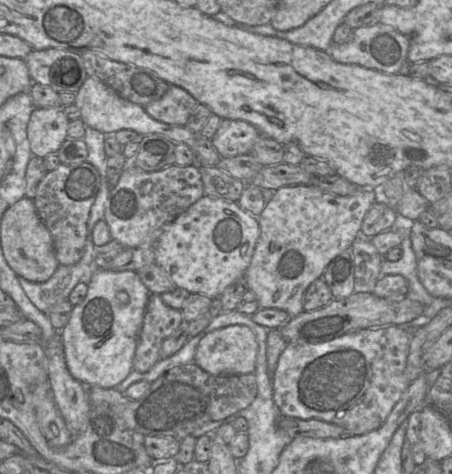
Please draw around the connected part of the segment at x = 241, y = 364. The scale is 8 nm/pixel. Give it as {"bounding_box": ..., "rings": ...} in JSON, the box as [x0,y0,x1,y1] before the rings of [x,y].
{"bounding_box":[194,325,258,375],"rings":[[[230,325],[205,335],[199,342],[194,363],[211,375],[240,375],[254,373],[258,342],[254,332],[244,325]]]}

